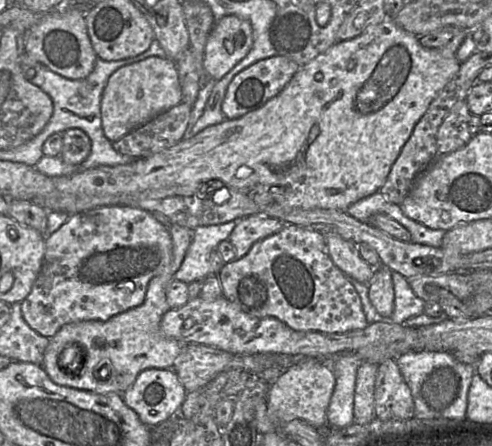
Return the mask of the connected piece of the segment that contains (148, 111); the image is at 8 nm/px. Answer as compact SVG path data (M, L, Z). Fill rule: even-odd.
M150 56L116 70L109 78L101 100L105 136L115 142L132 130L182 102L176 62L167 57Z

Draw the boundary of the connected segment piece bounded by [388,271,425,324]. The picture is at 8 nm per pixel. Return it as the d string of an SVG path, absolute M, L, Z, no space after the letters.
M392 271L392 281L394 309L388 320L404 324L406 320L424 313L425 301L415 294L407 278L397 271Z

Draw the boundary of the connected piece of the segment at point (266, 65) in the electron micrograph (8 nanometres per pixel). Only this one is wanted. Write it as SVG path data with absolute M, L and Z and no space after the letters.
M276 55L260 60L238 73L230 82L222 103L222 112L226 119L240 118L262 107L285 88L300 68L291 59Z

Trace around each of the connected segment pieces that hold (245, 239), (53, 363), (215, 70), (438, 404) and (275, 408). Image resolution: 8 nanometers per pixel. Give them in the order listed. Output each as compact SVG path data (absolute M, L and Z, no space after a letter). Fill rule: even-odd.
M259 214L240 219L229 237L236 250L236 259L245 256L256 242L278 233L284 226L278 218Z
M173 224L170 234L173 243L172 260L162 273L150 281L143 304L108 321L82 321L64 325L49 339L42 366L53 382L97 394L124 393L142 371L173 367L186 344L165 336L160 323L163 315L171 309L167 302L167 289L183 263L194 237L194 229ZM74 344L79 353L70 353L67 363L65 356L73 350L70 347Z
M227 15L215 23L205 47L203 68L208 78L222 79L252 49L251 23L235 15Z
M414 351L396 359L400 372L410 388L414 402L414 418L467 421L468 392L475 366L465 364L449 352Z
M303 358L285 369L276 381L269 384L267 409L272 421L284 424L294 419L301 419L316 429L326 427L327 410L335 386L330 360Z

